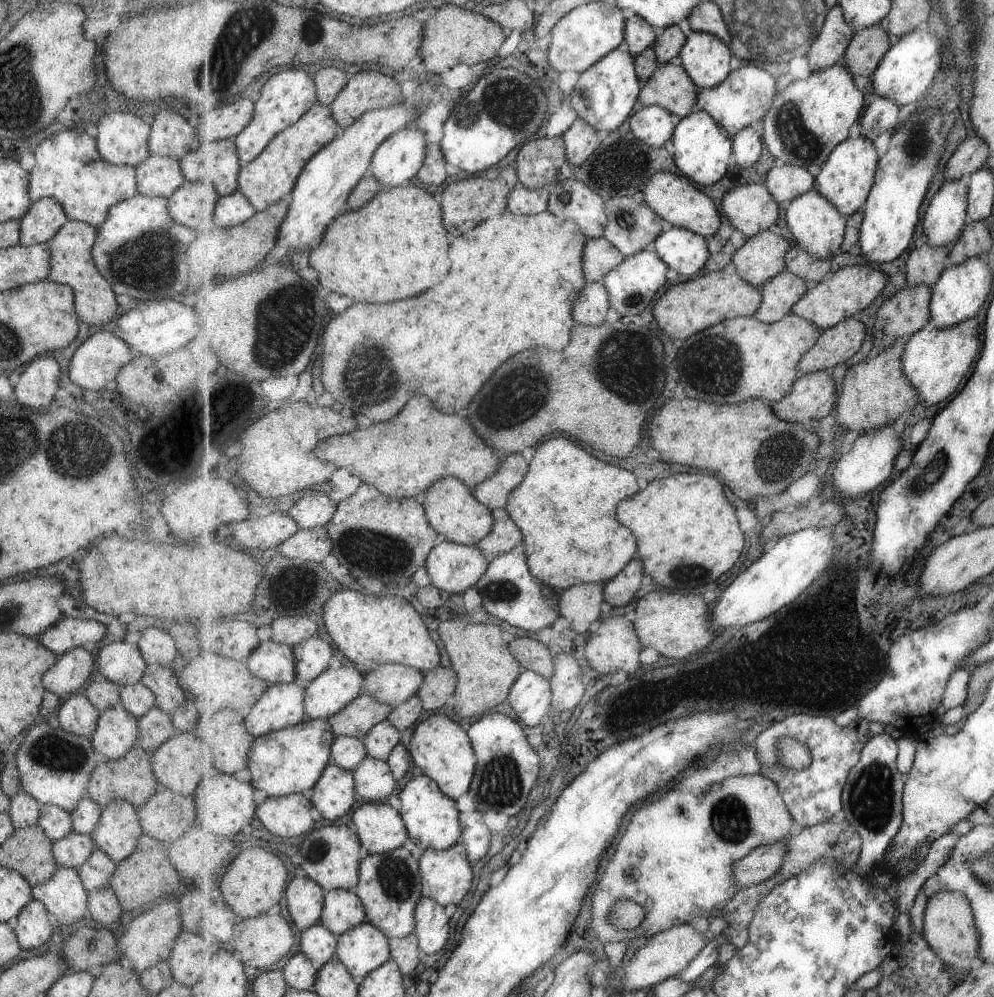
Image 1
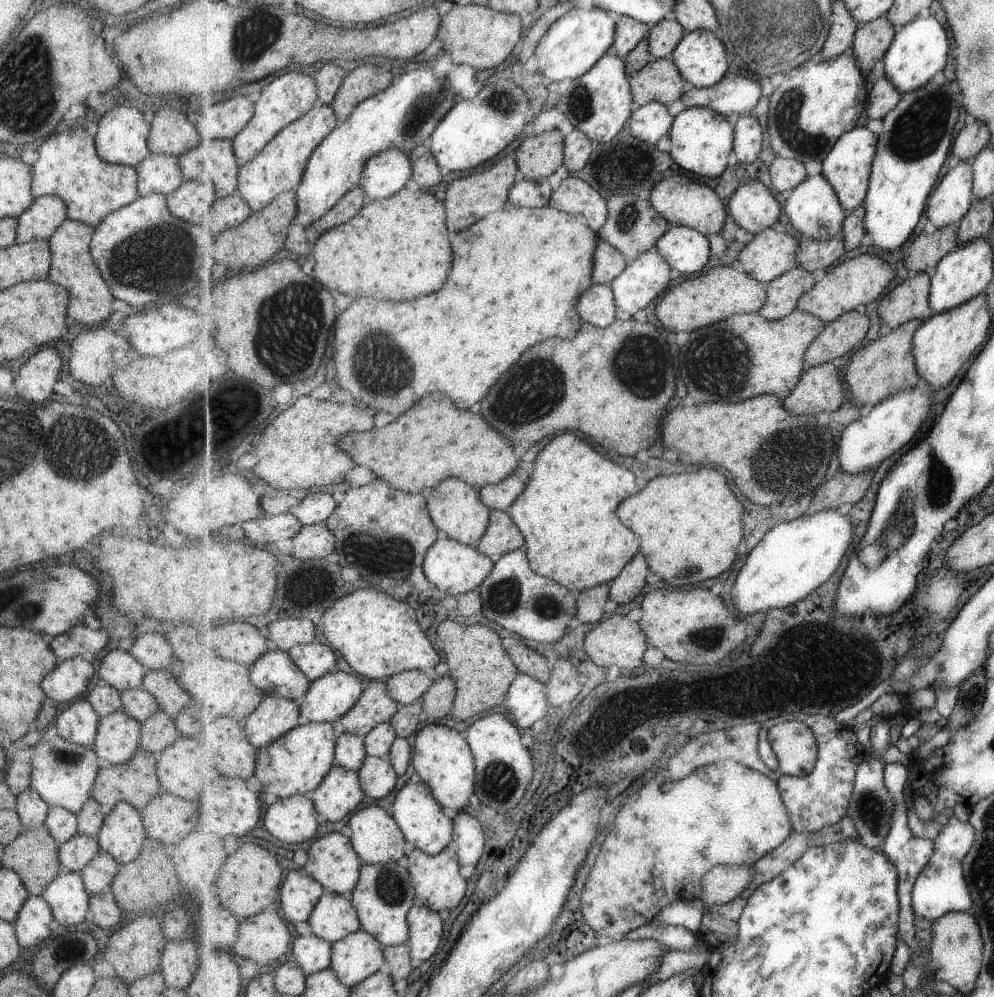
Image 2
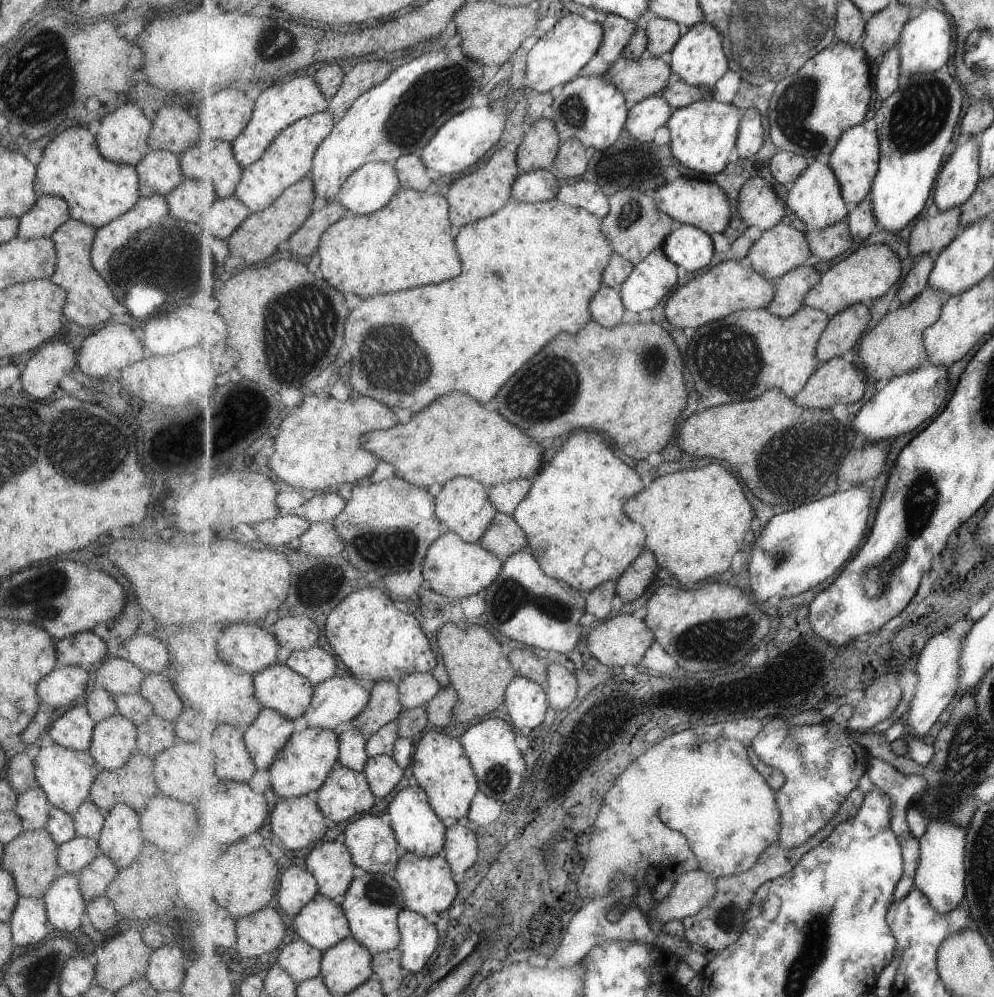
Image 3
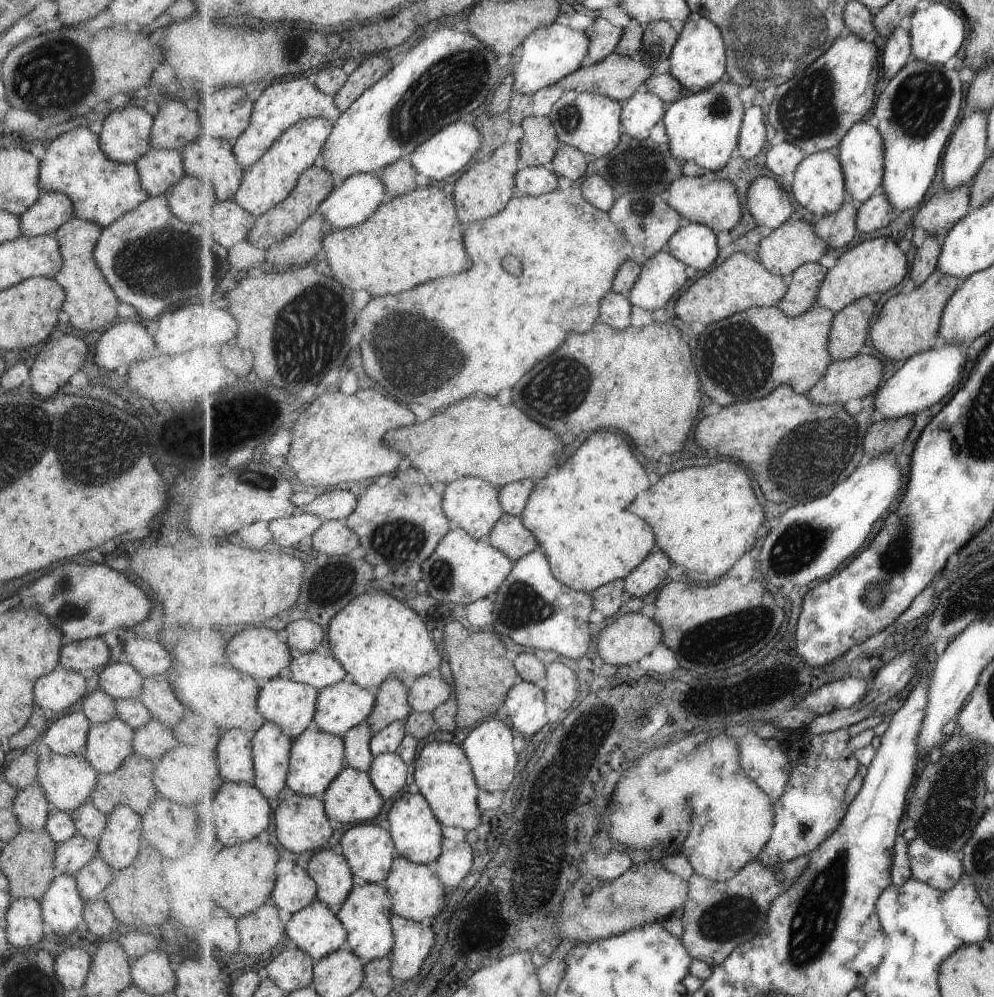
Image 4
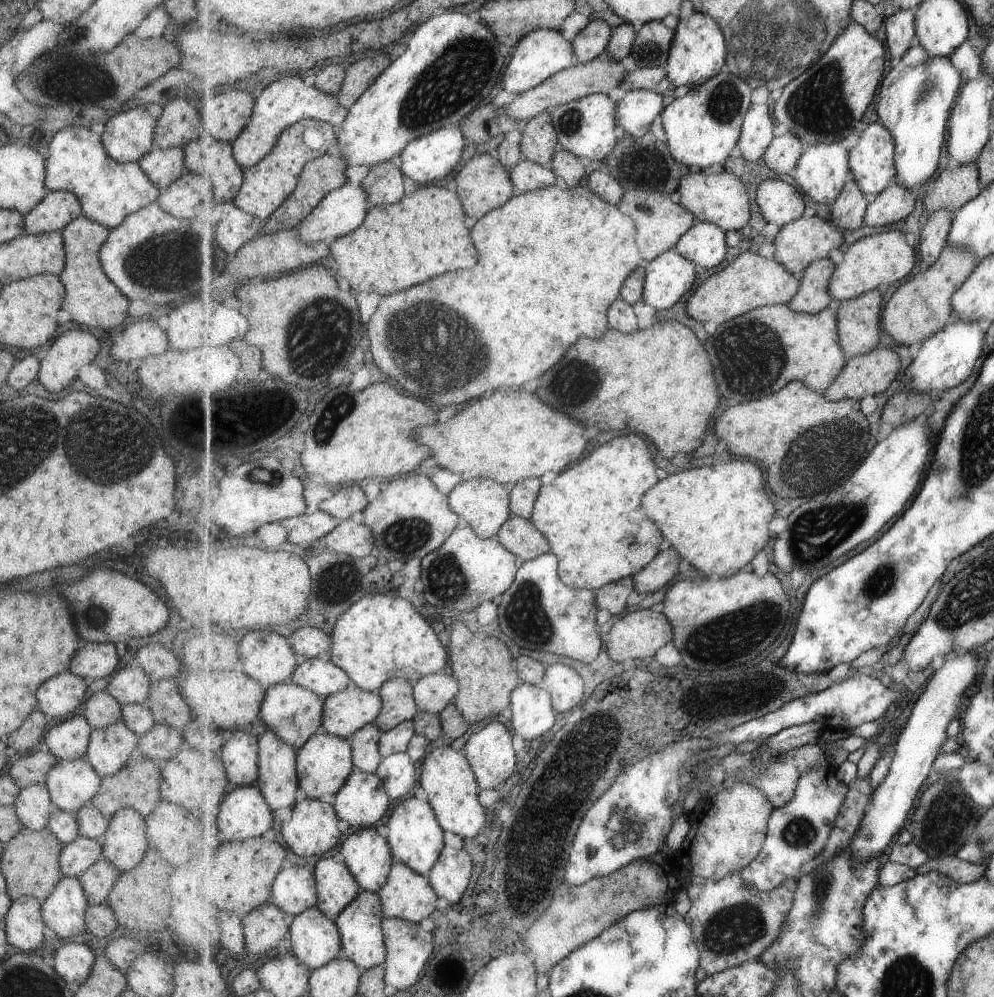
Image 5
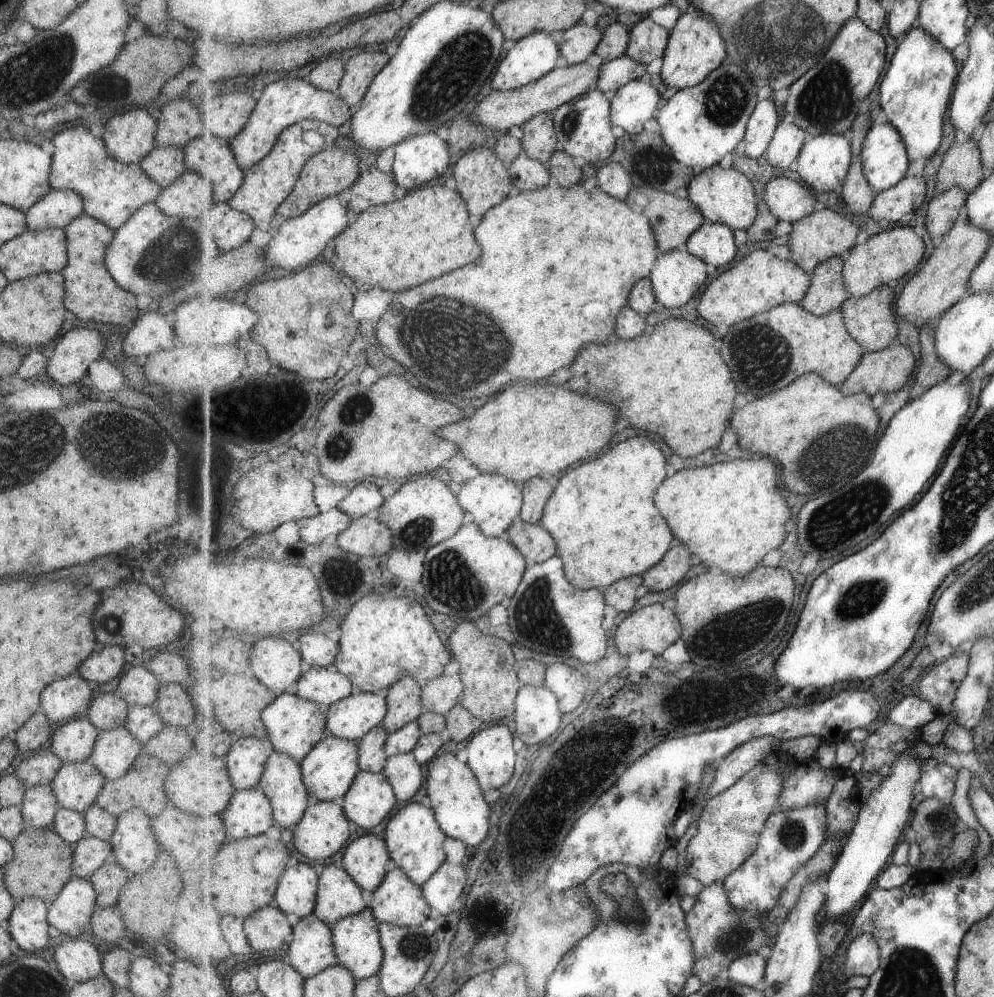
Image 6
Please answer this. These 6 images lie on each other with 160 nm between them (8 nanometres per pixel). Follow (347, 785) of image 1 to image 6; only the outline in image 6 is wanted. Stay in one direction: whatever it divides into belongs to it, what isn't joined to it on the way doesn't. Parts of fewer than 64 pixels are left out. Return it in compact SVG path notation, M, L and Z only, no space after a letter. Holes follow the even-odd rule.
M370 771L360 772L343 800L347 818L365 830L381 825L399 801L387 776Z

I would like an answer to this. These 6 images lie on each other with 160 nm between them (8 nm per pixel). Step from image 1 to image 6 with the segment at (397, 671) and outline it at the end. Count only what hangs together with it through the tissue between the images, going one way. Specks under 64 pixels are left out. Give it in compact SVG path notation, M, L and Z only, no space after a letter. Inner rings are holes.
M457 675L444 676L431 680L423 685L422 706L425 712L446 715L463 698L466 685L462 677Z

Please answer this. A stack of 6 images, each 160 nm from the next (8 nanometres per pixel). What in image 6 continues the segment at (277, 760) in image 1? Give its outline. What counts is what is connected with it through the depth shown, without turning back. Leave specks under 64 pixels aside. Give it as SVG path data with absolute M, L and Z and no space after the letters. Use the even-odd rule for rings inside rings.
M329 735L301 763L303 779L308 789L308 794L318 801L344 798L345 794L351 790L355 778L361 772L359 764L358 742Z

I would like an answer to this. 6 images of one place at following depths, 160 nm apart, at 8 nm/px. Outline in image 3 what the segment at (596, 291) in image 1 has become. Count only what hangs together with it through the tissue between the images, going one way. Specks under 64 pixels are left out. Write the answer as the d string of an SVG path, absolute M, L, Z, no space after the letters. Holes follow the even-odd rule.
M603 285L591 299L592 318L604 327L615 328L623 322L626 305L623 302L620 288Z

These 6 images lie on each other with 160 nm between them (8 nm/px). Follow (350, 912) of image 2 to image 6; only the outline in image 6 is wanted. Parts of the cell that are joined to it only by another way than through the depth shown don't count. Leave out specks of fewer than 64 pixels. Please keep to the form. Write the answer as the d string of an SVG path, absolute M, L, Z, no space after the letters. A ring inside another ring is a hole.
M315 914L301 919L295 926L295 936L288 947L286 961L309 979L338 964L331 926Z

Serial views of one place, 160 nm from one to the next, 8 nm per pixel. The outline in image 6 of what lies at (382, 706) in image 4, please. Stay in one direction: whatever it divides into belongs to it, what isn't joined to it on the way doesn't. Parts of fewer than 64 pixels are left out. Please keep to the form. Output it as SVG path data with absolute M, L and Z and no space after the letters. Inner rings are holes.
M412 677L399 680L395 686L388 689L386 700L389 712L381 726L389 734L399 732L407 724L419 720L425 712L422 706L422 692L423 685Z

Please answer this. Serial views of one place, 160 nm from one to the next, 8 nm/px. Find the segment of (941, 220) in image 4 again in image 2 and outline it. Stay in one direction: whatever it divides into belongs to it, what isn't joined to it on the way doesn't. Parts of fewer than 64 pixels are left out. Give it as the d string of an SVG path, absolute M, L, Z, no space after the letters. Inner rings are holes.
M949 224L933 234L922 232L915 238L904 265L910 274L934 271L947 254L959 247L957 226Z

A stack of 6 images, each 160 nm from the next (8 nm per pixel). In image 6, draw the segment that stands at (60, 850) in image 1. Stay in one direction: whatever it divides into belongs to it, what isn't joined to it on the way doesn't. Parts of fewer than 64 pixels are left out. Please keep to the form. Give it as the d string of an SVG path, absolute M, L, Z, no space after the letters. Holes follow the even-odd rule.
M94 837L81 838L73 845L71 877L87 879L103 862L110 859L111 846L108 841Z

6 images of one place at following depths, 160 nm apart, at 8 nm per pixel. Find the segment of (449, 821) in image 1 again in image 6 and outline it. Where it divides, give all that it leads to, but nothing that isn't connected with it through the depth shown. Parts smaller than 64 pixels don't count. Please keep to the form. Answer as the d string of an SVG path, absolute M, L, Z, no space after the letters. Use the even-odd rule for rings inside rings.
M421 802L407 804L389 818L383 835L393 865L402 868L407 876L419 886L423 887L445 864L443 842L447 840L447 834L439 826L432 807L429 808Z

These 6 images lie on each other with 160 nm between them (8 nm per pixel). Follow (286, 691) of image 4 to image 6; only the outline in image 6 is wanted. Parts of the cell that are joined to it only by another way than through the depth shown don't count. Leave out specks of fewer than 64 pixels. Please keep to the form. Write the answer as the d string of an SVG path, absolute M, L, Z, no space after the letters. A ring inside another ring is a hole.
M285 693L278 696L277 700L263 712L262 718L267 724L268 738L275 751L291 756L300 764L330 735L326 726L326 708L296 694Z

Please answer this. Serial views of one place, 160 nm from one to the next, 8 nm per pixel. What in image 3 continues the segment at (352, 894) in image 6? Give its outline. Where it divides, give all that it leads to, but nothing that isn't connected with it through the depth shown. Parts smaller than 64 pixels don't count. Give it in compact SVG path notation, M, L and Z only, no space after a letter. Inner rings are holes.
M323 842L308 852L306 868L318 880L320 892L343 904L351 884L365 872L355 864L350 848L345 843Z

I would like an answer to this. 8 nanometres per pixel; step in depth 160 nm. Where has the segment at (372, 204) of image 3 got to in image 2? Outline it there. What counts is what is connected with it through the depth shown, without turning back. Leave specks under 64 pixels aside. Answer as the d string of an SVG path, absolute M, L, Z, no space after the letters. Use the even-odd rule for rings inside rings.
M391 148L365 164L360 186L373 202L387 200L405 189L405 184L413 177L409 154L407 150Z

